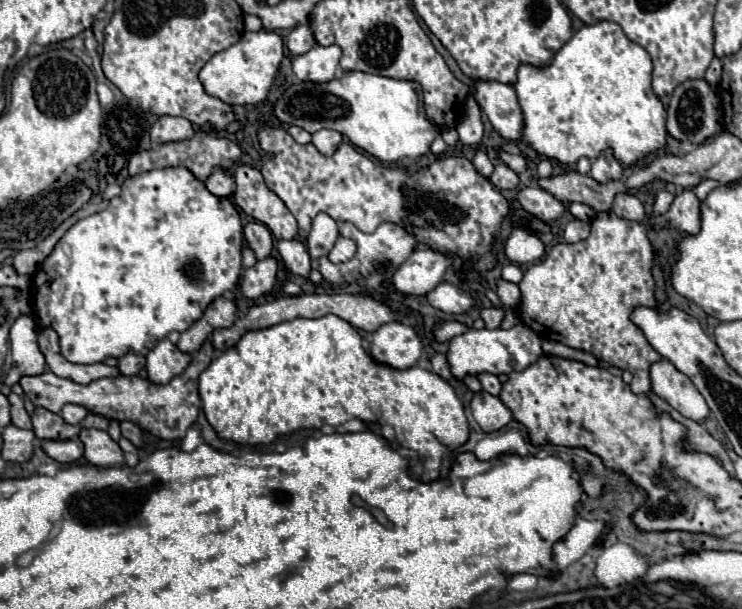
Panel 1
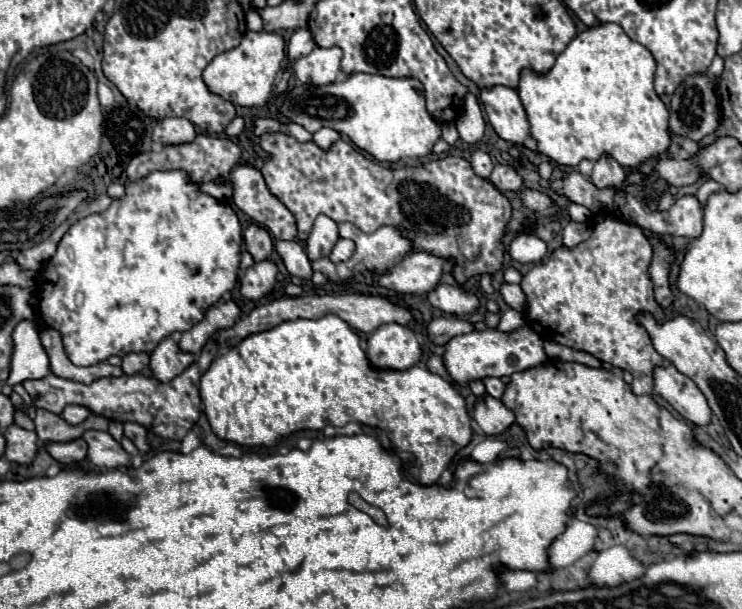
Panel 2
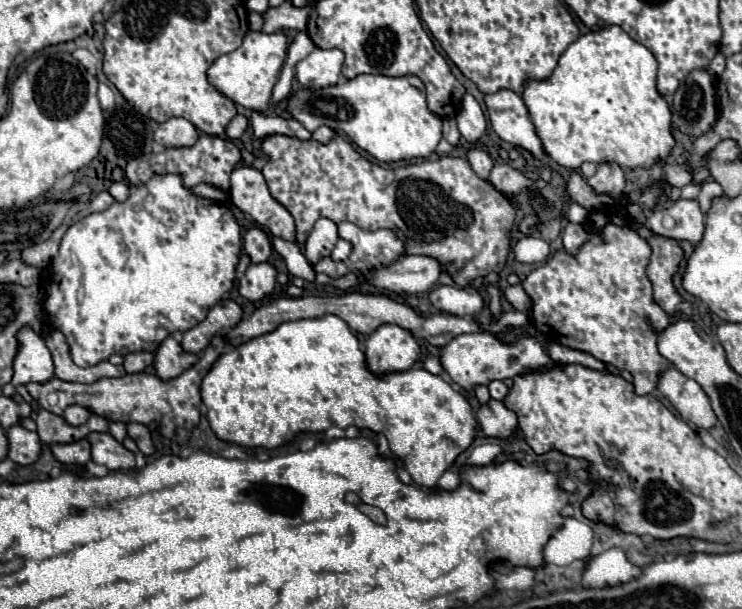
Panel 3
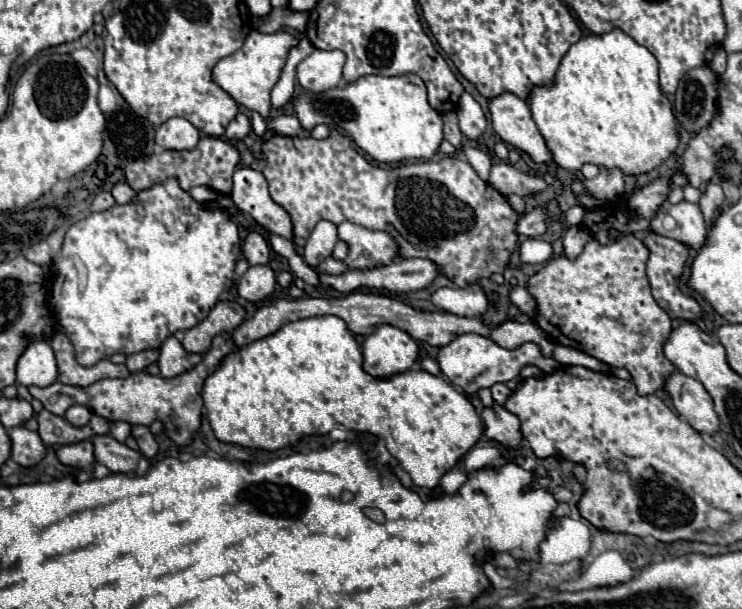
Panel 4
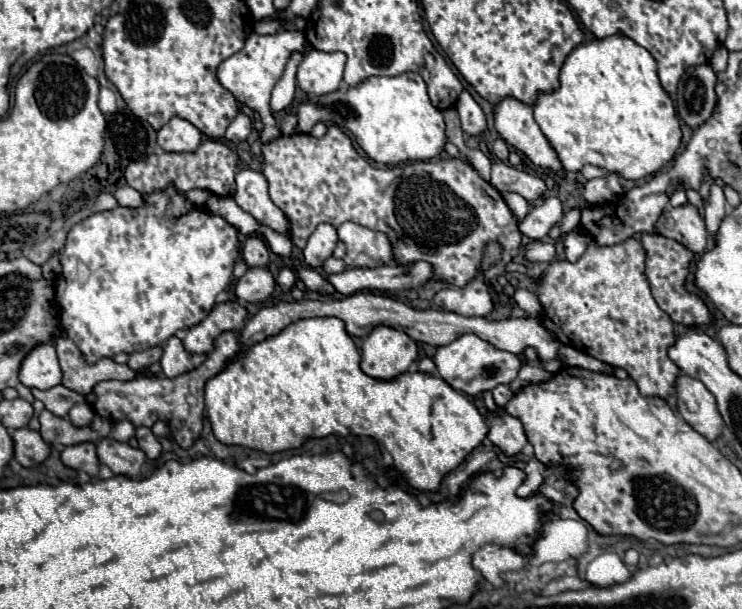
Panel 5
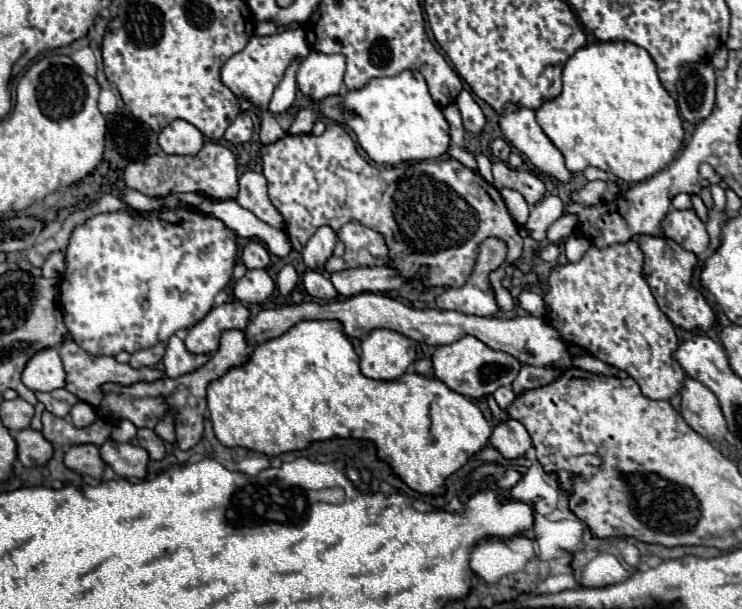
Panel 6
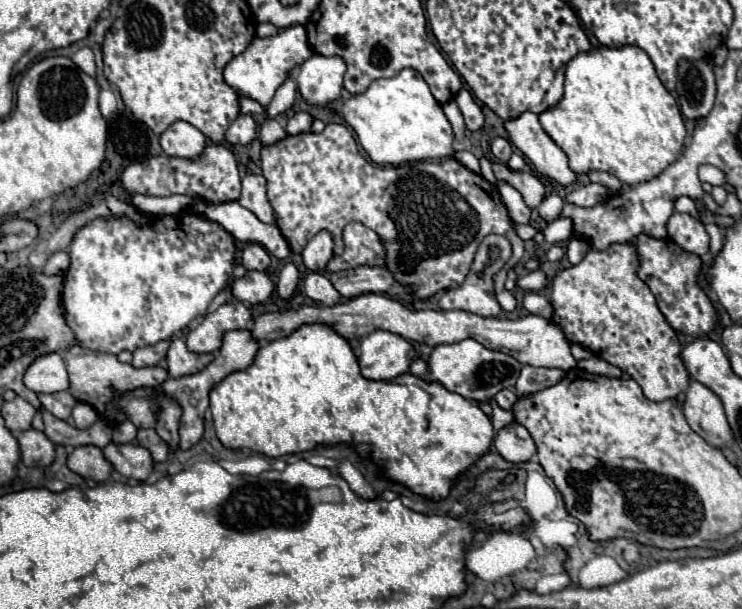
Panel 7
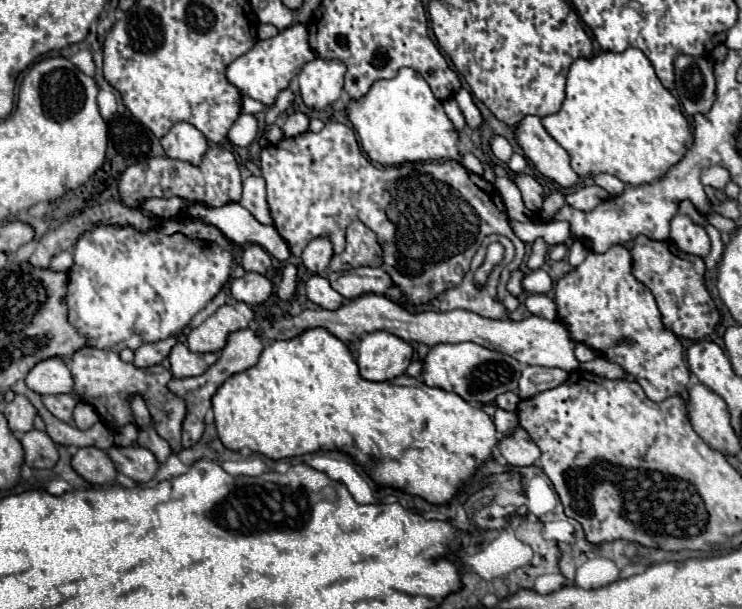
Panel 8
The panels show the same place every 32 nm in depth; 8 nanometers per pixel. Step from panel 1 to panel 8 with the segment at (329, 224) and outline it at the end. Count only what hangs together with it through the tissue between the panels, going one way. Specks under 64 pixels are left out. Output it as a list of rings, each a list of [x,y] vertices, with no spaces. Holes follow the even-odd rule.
[[[326,236],[314,238],[302,252],[302,262],[312,274],[328,272],[330,260],[332,260],[332,244]]]

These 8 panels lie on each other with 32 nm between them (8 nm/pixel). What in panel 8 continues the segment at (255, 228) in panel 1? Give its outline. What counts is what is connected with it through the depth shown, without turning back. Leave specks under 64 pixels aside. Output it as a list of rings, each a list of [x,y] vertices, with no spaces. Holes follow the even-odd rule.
[[[250,244],[244,254],[242,254],[242,266],[246,272],[258,272],[258,274],[266,274],[268,268],[272,266],[272,258],[270,254],[258,246],[258,244]]]

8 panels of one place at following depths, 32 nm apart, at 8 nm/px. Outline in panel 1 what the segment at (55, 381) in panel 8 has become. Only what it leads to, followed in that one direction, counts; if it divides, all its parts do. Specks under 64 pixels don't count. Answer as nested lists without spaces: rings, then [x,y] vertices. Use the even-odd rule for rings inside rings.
[[[18,316],[10,328],[10,362],[12,364],[4,378],[4,384],[10,387],[24,374],[42,374],[46,370],[46,360],[36,342],[36,322],[32,316]]]

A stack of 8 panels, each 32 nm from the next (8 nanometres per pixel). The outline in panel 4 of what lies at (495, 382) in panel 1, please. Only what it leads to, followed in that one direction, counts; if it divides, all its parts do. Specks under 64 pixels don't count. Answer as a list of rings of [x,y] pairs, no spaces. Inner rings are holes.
[[[492,384],[490,386],[490,392],[492,392],[492,398],[498,402],[498,404],[504,404],[506,398],[510,396],[510,388],[506,384]]]

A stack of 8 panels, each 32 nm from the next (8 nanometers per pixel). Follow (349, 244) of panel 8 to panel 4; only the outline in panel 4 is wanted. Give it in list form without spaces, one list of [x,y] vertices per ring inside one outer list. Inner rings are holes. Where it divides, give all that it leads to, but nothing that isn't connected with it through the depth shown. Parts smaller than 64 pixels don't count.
[[[342,222],[338,226],[338,238],[350,244],[350,254],[346,260],[326,258],[318,264],[318,272],[326,274],[342,274],[352,268],[374,268],[386,266],[398,256],[396,240],[382,230],[368,230],[352,222]]]

